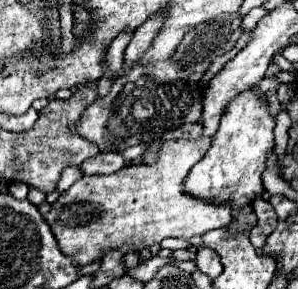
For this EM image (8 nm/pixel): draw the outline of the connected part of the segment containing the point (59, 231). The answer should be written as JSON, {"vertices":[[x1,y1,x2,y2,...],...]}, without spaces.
{"vertices":[[197,137,197,139,175,139,175,141,165,141,159,159,153,165,125,165,123,169,111,173,111,175,91,175,91,177,81,177,75,181,61,197,57,199,57,207,53,205,45,221,49,223,59,249,65,255,75,255,77,265,87,265,95,261,97,257,103,255,105,249,121,249,123,253,129,253,129,247,141,249,141,247,151,247,155,243,161,243,165,237,183,237,191,239,195,235,203,235,209,229,217,227,227,227,233,221,231,215,231,205,229,203,215,203,215,201,203,201,201,197,191,197,185,195,183,191,183,181,191,167,205,157,213,143,213,137]]}

